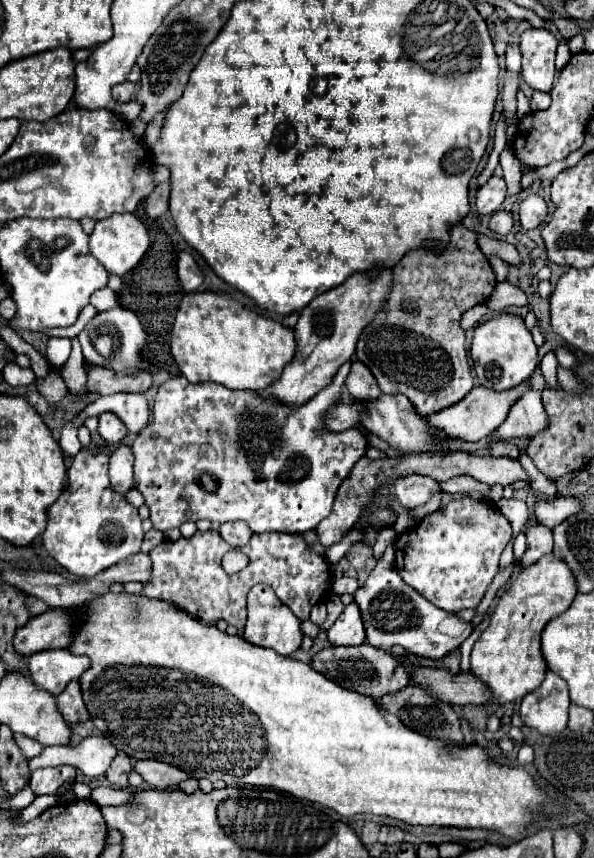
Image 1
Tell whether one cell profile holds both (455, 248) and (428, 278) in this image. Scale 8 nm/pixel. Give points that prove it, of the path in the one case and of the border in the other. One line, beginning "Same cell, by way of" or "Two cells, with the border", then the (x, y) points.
Same cell, by way of (440, 264)

